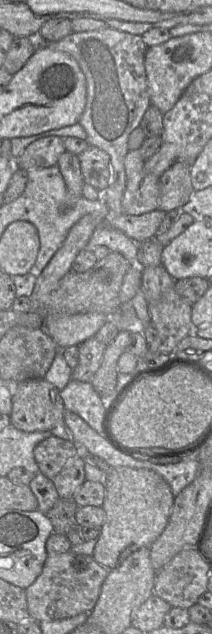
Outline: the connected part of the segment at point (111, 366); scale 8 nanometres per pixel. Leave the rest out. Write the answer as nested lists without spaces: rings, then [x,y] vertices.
[[[130,330],[118,332],[113,341],[106,345],[101,365],[90,381],[101,398],[108,398],[118,385],[117,362],[126,350],[130,332]]]

